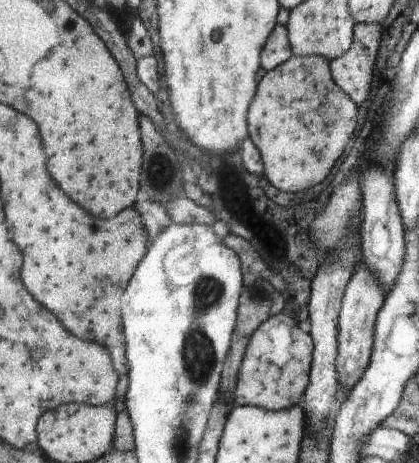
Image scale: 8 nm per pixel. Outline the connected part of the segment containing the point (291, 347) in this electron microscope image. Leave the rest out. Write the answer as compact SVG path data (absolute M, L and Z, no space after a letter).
M283 314L267 319L250 338L233 392L234 405L265 410L297 407L311 379L309 367L312 367L313 343L311 337L301 331L295 319Z

